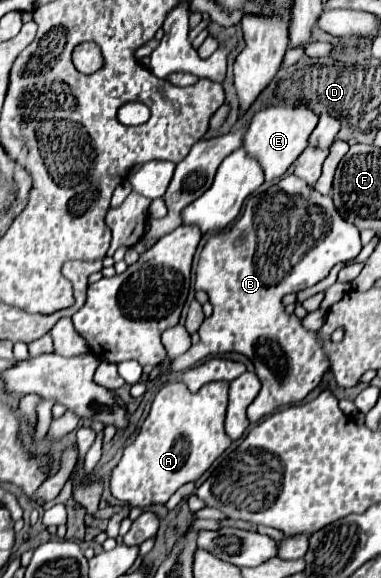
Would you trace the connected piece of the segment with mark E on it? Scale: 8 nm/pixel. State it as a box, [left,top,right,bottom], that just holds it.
[242,106,318,182]

